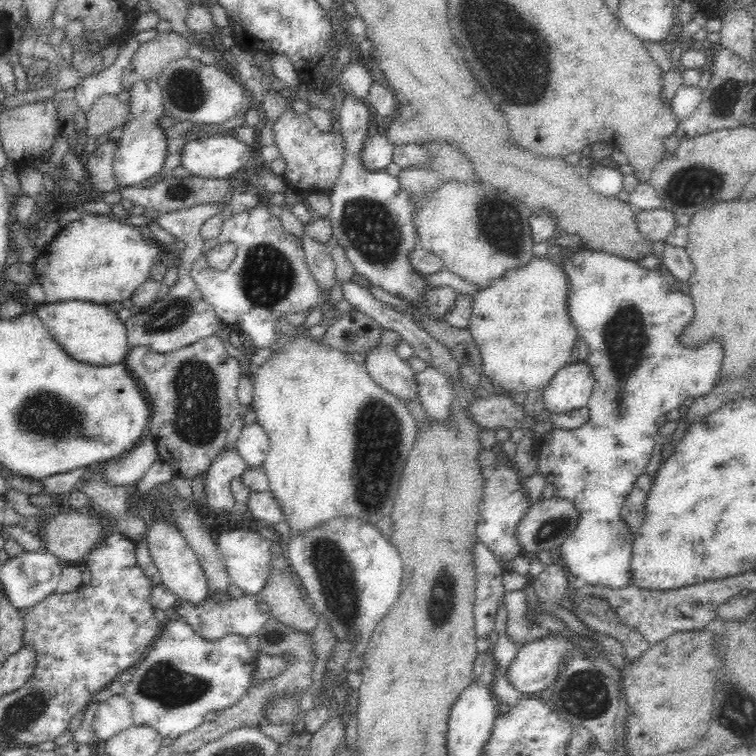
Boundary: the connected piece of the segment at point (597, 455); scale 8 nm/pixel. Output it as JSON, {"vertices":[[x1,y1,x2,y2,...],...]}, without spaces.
{"vertices":[[585,247,576,250,570,257,560,257,555,254,554,249,552,250,552,255,556,257,558,264,561,264,561,268,563,268,566,277,568,277,568,294,566,294,568,314,574,327,578,330,577,336,588,345,589,354,585,362,592,369,592,376,595,383,586,406,589,410,588,422,585,422,580,428,575,428,574,430,554,427,548,431,535,448,535,453,538,456,536,473,544,476,546,485,554,486,554,496,558,497,558,499,570,501,578,511,578,521,576,522,575,531,558,546,560,560,564,562,563,566,567,568,570,574,578,578,583,578,588,584,624,588,624,586,628,585,628,566,630,564,635,535,630,533,630,529,626,527,626,523,620,517,621,508,623,507,626,495,632,490,636,479,645,475,646,467,649,464,648,461,654,450,654,438,658,435,656,420,664,416,667,412,678,409,687,398,694,399,708,394,714,388,717,382,716,378,720,374,720,364,722,364,722,345,717,340,714,340,710,344,702,345,701,348,692,349,692,347,685,347,679,342,679,335,688,324,691,324,692,316,694,316,694,305,688,294,685,295,679,291,676,285,670,285,657,269,647,270,642,266,638,266,636,261,625,260,624,258,603,251,594,251]]}

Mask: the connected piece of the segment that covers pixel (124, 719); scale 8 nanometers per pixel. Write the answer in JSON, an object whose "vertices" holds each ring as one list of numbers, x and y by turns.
{"vertices":[[120,694,113,695,108,701,99,704,95,713,92,731,94,747,99,748,124,730,133,726,132,710,128,700]]}

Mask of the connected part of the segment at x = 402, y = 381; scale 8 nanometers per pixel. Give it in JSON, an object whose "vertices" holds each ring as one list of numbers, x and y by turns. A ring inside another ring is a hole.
{"vertices":[[380,343,374,348,368,348,364,356,362,367,377,385,399,399,418,399,415,373,407,361,394,351,394,348]]}

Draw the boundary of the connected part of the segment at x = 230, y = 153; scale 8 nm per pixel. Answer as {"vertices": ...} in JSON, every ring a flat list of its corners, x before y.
{"vertices":[[231,134,203,135,182,146,180,164,191,175,221,179,250,167,254,155,254,146,246,145]]}

